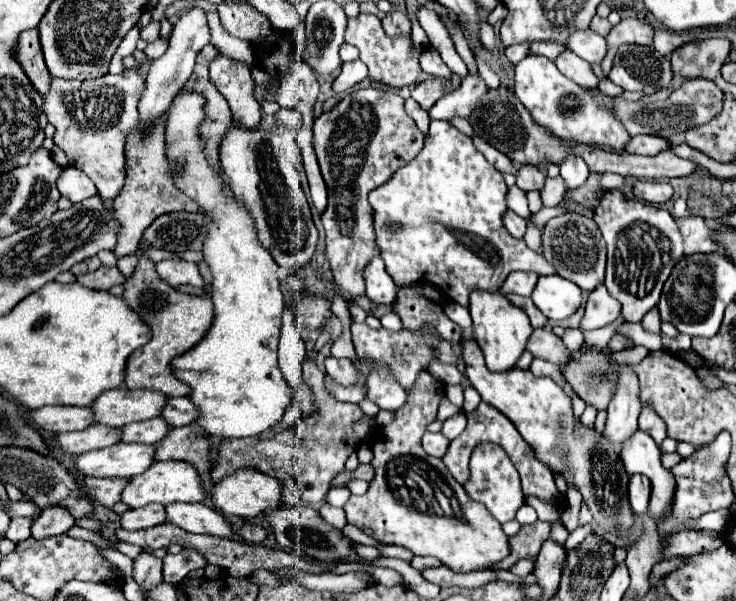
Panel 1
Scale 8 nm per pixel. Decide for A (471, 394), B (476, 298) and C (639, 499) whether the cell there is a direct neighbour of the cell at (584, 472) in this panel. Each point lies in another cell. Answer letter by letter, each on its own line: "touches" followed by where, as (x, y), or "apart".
A: touches (476, 390)
B: touches (484, 360)
C: touches (626, 495)

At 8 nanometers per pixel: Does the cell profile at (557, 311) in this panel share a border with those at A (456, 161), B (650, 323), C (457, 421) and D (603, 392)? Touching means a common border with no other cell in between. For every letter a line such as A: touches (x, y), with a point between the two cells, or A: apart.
A: touches (547, 275)
B: apart
C: apart
D: apart

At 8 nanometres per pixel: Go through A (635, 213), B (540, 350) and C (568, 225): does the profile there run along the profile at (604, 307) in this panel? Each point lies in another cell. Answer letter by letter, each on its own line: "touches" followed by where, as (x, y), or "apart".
A: touches (614, 297)
B: apart
C: touches (596, 288)

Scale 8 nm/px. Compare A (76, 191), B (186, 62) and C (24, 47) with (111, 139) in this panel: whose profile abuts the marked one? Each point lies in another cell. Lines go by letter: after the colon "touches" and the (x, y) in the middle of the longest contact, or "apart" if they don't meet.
A: touches (86, 174)
B: touches (143, 92)
C: touches (49, 87)

